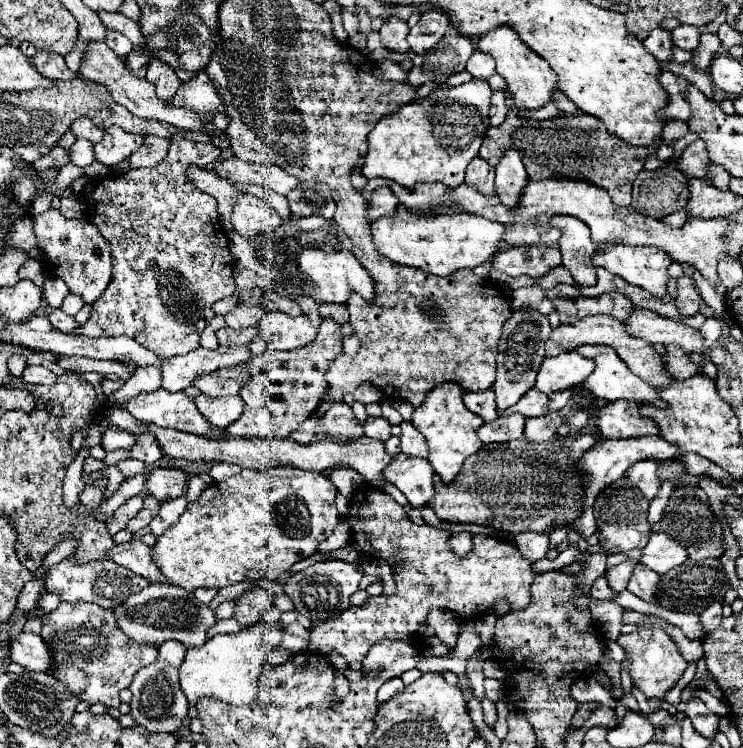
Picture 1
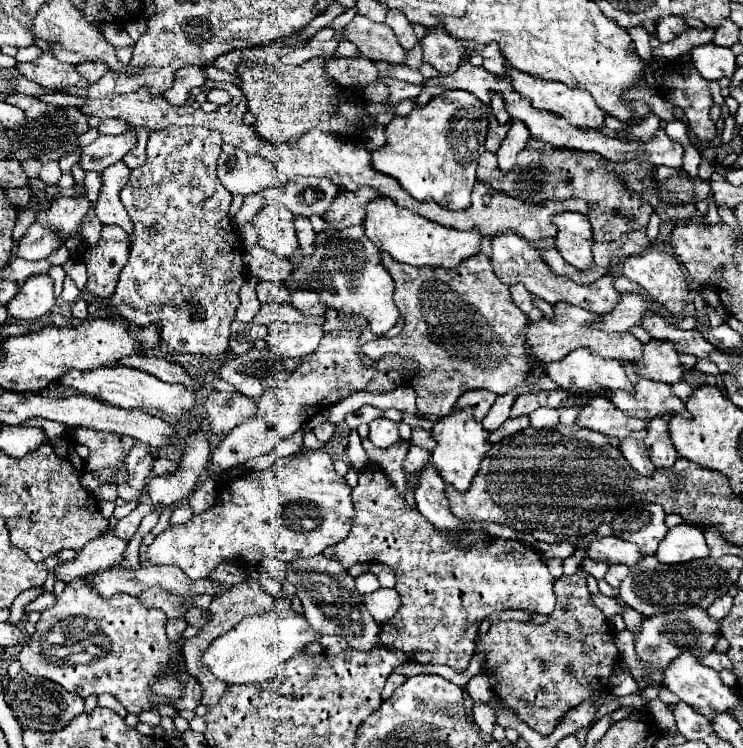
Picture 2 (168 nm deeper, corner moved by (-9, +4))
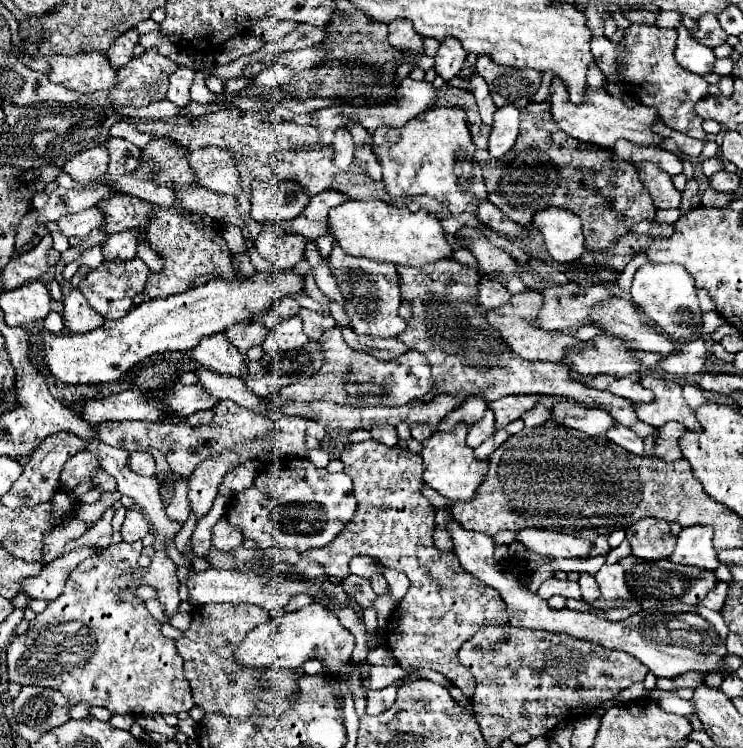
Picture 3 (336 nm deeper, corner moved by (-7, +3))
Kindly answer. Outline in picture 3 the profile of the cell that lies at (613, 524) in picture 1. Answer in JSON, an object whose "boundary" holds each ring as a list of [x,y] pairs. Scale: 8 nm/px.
{"boundary":[[[643,518],[625,528],[625,534],[627,542],[631,544],[631,554],[643,560],[669,558],[675,548],[675,536],[665,520]]]}

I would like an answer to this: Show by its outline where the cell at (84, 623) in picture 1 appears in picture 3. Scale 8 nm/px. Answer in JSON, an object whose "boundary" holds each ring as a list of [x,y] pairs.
{"boundary":[[[119,542],[119,544],[111,544],[109,548],[105,548],[101,552],[101,556],[93,556],[93,558],[87,558],[83,560],[69,576],[67,584],[65,584],[65,590],[59,598],[55,598],[53,602],[49,602],[49,606],[45,608],[45,612],[37,614],[37,618],[31,622],[29,630],[21,636],[15,636],[7,648],[7,668],[9,668],[9,680],[11,682],[17,682],[21,686],[27,686],[27,684],[39,684],[39,686],[45,686],[45,688],[53,688],[53,690],[59,690],[69,702],[71,706],[79,704],[79,702],[89,702],[91,706],[103,706],[107,708],[111,714],[131,714],[131,716],[139,716],[139,714],[149,714],[149,712],[157,712],[157,714],[177,714],[181,710],[191,710],[195,704],[193,704],[193,696],[191,696],[191,686],[187,682],[187,678],[183,676],[183,658],[179,656],[177,652],[177,646],[175,646],[175,640],[171,638],[165,638],[161,634],[161,622],[157,622],[149,612],[147,608],[143,606],[141,600],[137,600],[133,596],[131,590],[123,590],[117,580],[125,574],[129,574],[139,556],[141,556],[141,548],[143,544],[141,542],[133,542],[133,544],[127,544],[127,542]]]}

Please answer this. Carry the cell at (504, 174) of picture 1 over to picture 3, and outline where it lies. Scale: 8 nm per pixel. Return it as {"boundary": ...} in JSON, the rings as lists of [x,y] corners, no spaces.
{"boundary":[[[515,106],[497,108],[495,126],[489,136],[489,154],[493,158],[505,156],[513,148],[513,144],[519,136],[519,116],[521,116],[521,112]]]}

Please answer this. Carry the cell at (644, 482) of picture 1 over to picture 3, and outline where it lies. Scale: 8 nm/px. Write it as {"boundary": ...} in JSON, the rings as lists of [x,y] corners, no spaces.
{"boundary":[[[617,424],[615,428],[611,428],[611,432],[607,432],[607,438],[615,444],[619,444],[621,448],[625,448],[631,454],[643,456],[643,438],[639,438],[635,432],[631,432],[629,428]]]}

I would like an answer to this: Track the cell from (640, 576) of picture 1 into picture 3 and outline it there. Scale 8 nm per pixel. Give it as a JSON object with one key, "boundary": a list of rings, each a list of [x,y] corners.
{"boundary":[[[525,528],[517,532],[517,540],[527,550],[553,558],[583,558],[593,552],[593,542],[567,534],[557,534],[551,530]]]}

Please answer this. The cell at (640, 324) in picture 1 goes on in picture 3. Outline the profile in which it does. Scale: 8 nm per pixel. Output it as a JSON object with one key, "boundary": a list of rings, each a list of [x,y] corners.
{"boundary":[[[575,284],[551,286],[543,290],[543,308],[537,316],[537,324],[545,330],[567,330],[591,324],[589,310],[599,302],[611,300],[613,292],[607,284],[579,288]]]}

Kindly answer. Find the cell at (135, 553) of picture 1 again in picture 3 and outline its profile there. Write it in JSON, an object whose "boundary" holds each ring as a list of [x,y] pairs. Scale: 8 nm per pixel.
{"boundary":[[[79,546],[75,550],[71,550],[69,554],[49,562],[47,566],[43,566],[43,572],[31,580],[27,580],[27,584],[23,584],[23,592],[27,592],[31,598],[45,598],[45,600],[55,600],[63,588],[65,582],[71,574],[71,570],[83,562],[85,558],[97,556],[101,550],[93,548],[93,546]]]}

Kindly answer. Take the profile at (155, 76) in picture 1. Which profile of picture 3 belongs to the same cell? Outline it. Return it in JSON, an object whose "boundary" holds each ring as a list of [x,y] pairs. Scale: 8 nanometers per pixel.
{"boundary":[[[177,68],[175,74],[169,76],[169,90],[167,90],[167,100],[177,104],[179,108],[189,104],[189,86],[193,82],[195,72],[191,68]]]}

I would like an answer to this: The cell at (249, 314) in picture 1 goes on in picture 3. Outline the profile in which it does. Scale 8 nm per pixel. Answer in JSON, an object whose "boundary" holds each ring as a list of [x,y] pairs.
{"boundary":[[[301,310],[299,317],[303,320],[304,332],[311,340],[319,340],[319,336],[335,326],[333,316],[321,316],[311,310]]]}

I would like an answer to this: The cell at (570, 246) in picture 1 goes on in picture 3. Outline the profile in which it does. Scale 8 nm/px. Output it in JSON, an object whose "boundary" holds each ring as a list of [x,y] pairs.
{"boundary":[[[557,208],[541,210],[539,214],[535,214],[533,224],[541,230],[545,246],[547,246],[547,252],[551,254],[551,258],[555,262],[571,264],[571,262],[575,262],[575,260],[581,258],[581,254],[585,250],[585,236],[581,232],[581,220],[579,220],[579,216],[575,216],[571,210],[557,210]]]}

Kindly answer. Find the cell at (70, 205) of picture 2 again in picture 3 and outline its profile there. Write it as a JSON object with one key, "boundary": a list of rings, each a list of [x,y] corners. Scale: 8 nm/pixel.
{"boundary":[[[123,192],[99,200],[95,208],[103,214],[103,224],[99,226],[99,230],[107,234],[121,232],[127,228],[145,228],[147,216],[151,216],[151,206],[147,202]]]}

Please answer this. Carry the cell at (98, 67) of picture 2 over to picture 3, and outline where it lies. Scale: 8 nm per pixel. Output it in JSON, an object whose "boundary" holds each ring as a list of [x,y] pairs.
{"boundary":[[[129,30],[121,34],[109,48],[107,48],[107,60],[113,68],[123,68],[133,58],[133,46],[137,44],[139,34],[135,30]]]}

